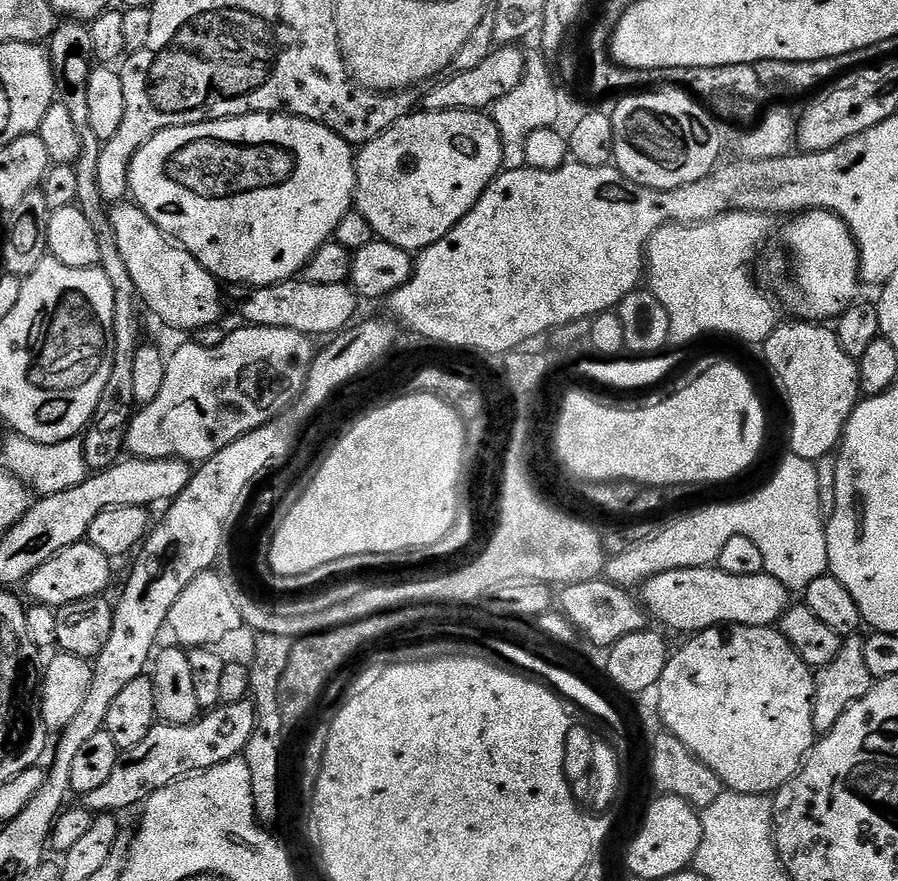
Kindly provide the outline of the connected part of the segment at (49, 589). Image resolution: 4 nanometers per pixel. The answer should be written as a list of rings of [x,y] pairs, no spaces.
[[[81,542],[66,546],[66,550],[58,550],[58,554],[46,558],[46,562],[28,576],[27,599],[32,604],[45,604],[47,608],[57,610],[70,603],[103,597],[112,580],[112,564],[113,557],[102,554],[102,550],[93,544]]]

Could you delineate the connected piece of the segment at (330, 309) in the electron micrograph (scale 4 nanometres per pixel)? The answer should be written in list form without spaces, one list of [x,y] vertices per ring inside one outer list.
[[[302,278],[284,280],[281,284],[251,290],[244,286],[232,286],[226,292],[227,307],[233,308],[244,319],[241,321],[245,325],[258,328],[285,328],[309,338],[331,338],[345,331],[357,319],[356,303],[358,297],[348,284],[310,286],[310,282]]]

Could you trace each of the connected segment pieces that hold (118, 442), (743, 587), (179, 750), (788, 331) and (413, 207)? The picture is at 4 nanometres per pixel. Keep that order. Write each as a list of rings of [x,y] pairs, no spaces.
[[[60,22],[56,25],[56,31],[52,33],[46,44],[46,51],[52,63],[52,73],[56,79],[56,95],[58,102],[70,110],[74,117],[74,127],[78,130],[80,139],[80,157],[76,159],[75,170],[78,174],[78,198],[75,207],[86,214],[90,221],[90,227],[98,237],[99,267],[106,274],[110,287],[114,290],[114,330],[112,341],[114,342],[114,366],[110,366],[110,379],[106,381],[102,389],[102,398],[98,398],[98,406],[92,415],[92,421],[88,423],[83,433],[85,462],[89,469],[99,470],[110,468],[121,459],[128,440],[128,424],[137,407],[134,398],[134,354],[140,338],[136,334],[136,328],[132,325],[132,311],[138,308],[138,297],[134,278],[130,278],[130,270],[126,270],[126,262],[122,254],[118,254],[118,242],[112,226],[112,218],[105,202],[100,197],[98,186],[98,154],[100,153],[101,140],[94,138],[94,130],[90,130],[90,109],[86,103],[86,86],[88,78],[94,67],[92,43],[90,42],[90,27],[84,22]]]
[[[679,568],[658,574],[642,585],[642,603],[651,619],[676,632],[695,634],[717,626],[754,626],[770,628],[779,625],[790,606],[790,593],[778,578],[770,575],[734,578],[721,568]]]
[[[245,698],[233,704],[220,704],[190,724],[152,725],[150,734],[138,746],[121,751],[110,778],[103,786],[82,797],[83,807],[93,814],[120,814],[123,808],[143,805],[148,797],[185,776],[195,776],[227,760],[235,760],[250,742],[256,725],[256,705]]]
[[[820,322],[777,323],[762,345],[768,372],[776,379],[792,425],[788,428],[791,455],[821,460],[837,451],[850,414],[862,397],[858,382],[858,361],[842,350],[835,331]]]
[[[462,108],[449,112],[417,110],[363,145],[354,159],[355,211],[370,222],[373,233],[379,239],[404,248],[409,254],[416,254],[450,234],[454,225],[479,202],[503,169],[503,148],[491,115],[483,111]]]

